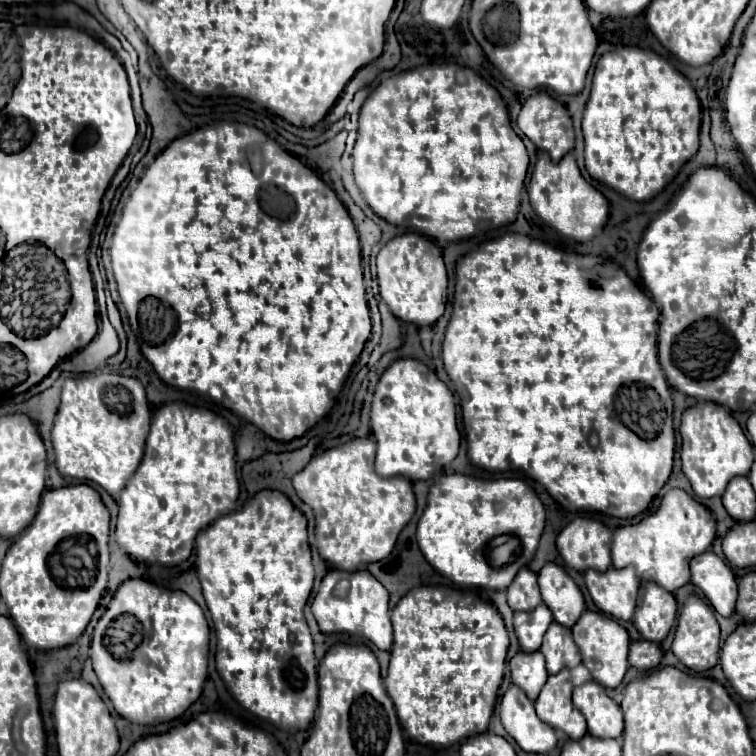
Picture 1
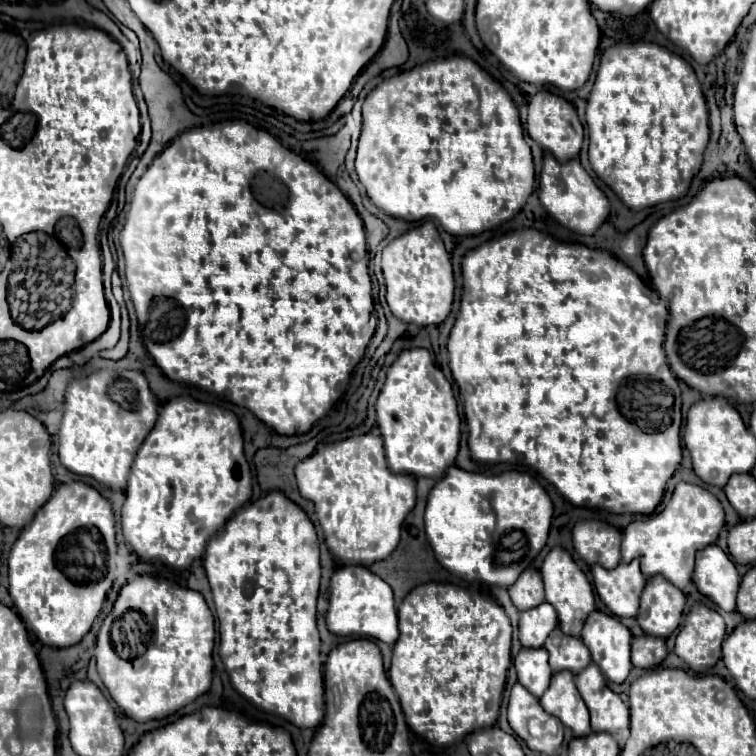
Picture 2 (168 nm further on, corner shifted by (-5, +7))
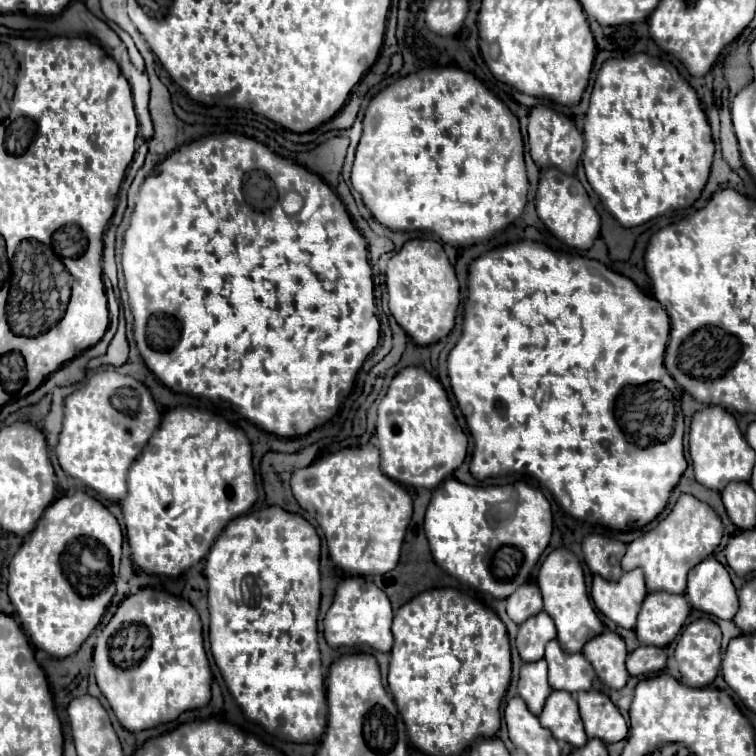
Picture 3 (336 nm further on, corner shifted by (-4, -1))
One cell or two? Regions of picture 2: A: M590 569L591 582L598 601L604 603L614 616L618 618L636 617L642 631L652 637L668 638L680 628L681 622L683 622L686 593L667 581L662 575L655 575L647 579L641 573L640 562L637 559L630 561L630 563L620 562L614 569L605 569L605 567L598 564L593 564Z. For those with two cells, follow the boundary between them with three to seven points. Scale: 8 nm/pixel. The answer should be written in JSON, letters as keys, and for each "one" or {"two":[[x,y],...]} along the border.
{"A":{"two":[[647,579],[641,591],[636,616]]}}

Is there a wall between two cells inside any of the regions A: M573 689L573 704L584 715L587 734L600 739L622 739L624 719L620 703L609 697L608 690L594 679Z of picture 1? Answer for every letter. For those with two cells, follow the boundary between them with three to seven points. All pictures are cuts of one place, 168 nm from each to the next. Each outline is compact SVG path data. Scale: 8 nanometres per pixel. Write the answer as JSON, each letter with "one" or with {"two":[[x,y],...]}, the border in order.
{"A":"one"}

